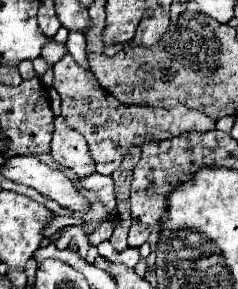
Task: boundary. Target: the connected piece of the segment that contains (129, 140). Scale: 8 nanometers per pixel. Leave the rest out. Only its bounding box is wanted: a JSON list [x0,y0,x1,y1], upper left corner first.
[53,53,215,175]

